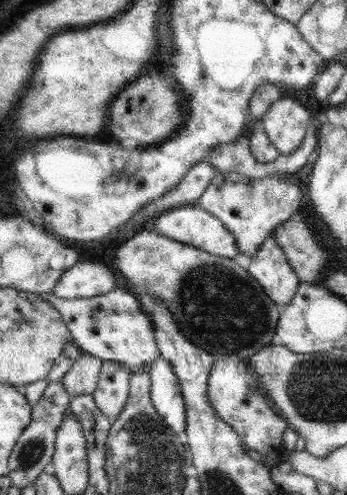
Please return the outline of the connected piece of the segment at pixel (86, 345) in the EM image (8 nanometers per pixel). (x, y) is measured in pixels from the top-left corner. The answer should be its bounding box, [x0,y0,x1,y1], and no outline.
[40,288,160,373]

